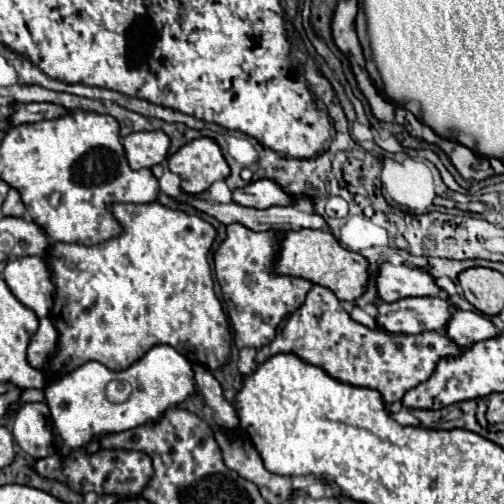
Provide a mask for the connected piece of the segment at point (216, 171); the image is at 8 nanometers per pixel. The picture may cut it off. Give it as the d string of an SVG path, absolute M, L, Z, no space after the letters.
M208 137L180 147L172 157L168 157L168 169L182 177L182 189L188 195L200 195L208 191L214 181L230 175L218 143Z

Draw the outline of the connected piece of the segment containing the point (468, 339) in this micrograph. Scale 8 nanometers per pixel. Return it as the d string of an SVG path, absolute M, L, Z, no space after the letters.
M456 309L444 327L444 335L458 347L468 347L476 341L496 337L498 331L490 319L484 319L472 311Z

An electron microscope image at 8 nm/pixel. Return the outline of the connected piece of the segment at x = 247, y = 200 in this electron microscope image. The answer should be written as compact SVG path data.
M258 179L248 183L242 189L236 189L232 193L232 201L244 207L254 207L254 209L268 209L274 205L292 205L292 197L286 195L280 185L276 185L270 179Z

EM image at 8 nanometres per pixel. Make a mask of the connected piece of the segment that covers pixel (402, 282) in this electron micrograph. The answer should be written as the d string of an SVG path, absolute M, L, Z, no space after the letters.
M392 263L380 265L376 277L376 289L378 289L378 297L386 303L404 297L436 295L440 291L428 271L412 269L406 265L392 265Z

